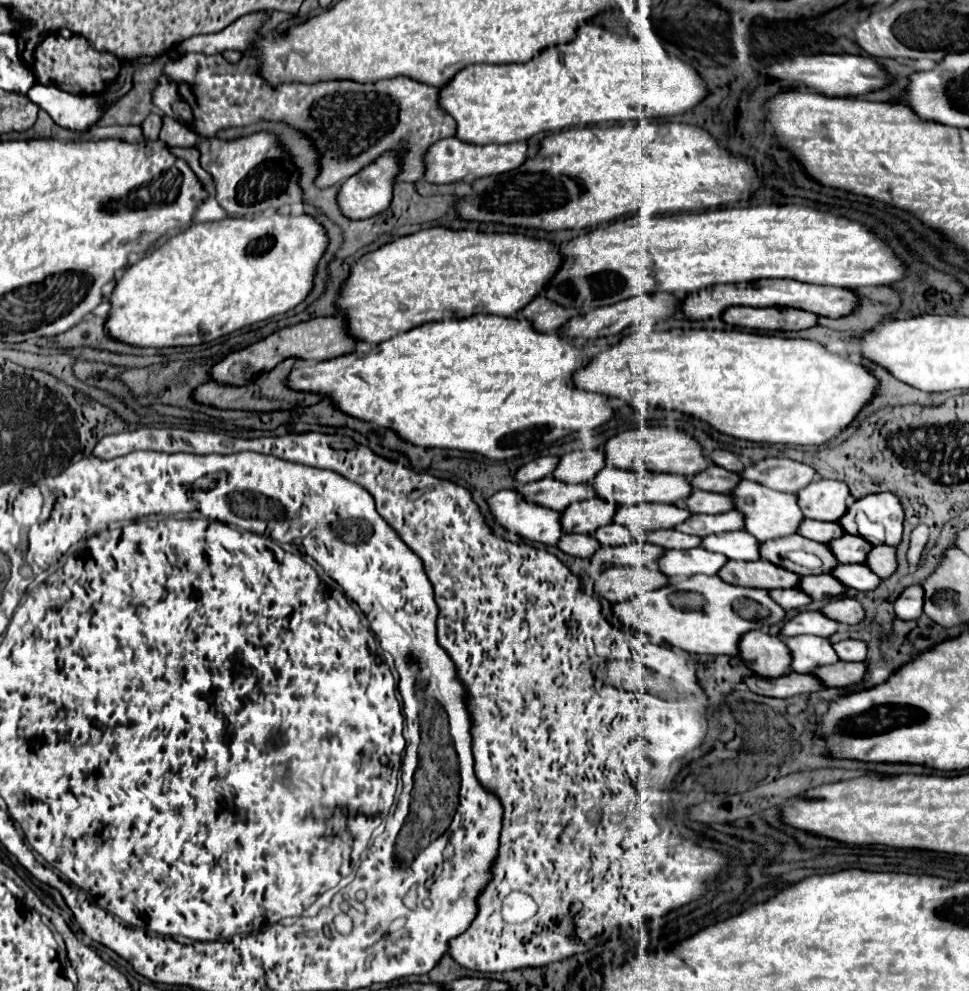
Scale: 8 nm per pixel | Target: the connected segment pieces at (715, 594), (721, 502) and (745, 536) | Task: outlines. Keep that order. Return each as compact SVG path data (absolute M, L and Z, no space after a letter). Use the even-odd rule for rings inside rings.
M694 575L684 581L672 581L662 589L616 603L614 613L624 625L634 627L636 631L700 655L738 655L738 643L744 633L752 629L768 629L770 625L782 623L786 617L786 611L768 595L768 591L730 585L718 575ZM674 593L694 595L696 601L684 599L684 605L678 607L670 601Z
M698 489L684 501L684 507L688 507L692 513L726 513L736 505L734 497L728 493L708 493Z
M746 529L728 533L728 559L736 561L756 561L760 559L760 541L752 537Z

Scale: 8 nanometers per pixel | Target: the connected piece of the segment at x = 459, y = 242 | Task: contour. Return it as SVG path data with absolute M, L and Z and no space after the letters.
M432 227L432 229L424 229L424 231L418 231L418 233L400 237L396 241L386 243L384 247L360 257L352 265L352 273L350 273L346 285L342 287L342 293L340 293L340 299L338 299L338 307L340 307L340 313L348 321L350 335L360 339L360 341L364 341L364 343L380 343L380 341L386 341L386 339L390 339L390 337L394 337L398 333L410 331L412 327L418 327L422 323L444 321L446 317L460 317L462 319L462 317L470 317L470 315L476 315L476 313L482 313L482 311L494 313L494 315L502 315L502 317L514 317L516 313L520 313L520 309L524 309L524 305L528 305L528 301L538 297L544 291L544 287L548 287L550 277L556 277L556 273L560 271L564 261L566 261L566 257L560 251L560 245L554 243L554 241L548 241L548 239L528 237L528 235L522 235L522 233L488 233L488 231L482 233L482 231L474 231L474 229L454 231L454 229L448 229L448 227Z

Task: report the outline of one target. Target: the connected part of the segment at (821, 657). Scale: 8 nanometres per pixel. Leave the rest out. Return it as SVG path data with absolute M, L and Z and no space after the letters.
M796 635L786 639L786 645L792 651L792 669L796 673L810 673L816 667L838 663L832 643L816 635Z

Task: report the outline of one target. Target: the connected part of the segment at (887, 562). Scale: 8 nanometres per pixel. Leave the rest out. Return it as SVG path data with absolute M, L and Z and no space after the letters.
M878 545L878 547L872 547L872 551L868 553L868 559L866 559L866 565L882 579L888 579L894 571L896 571L896 547L890 547L890 545Z

